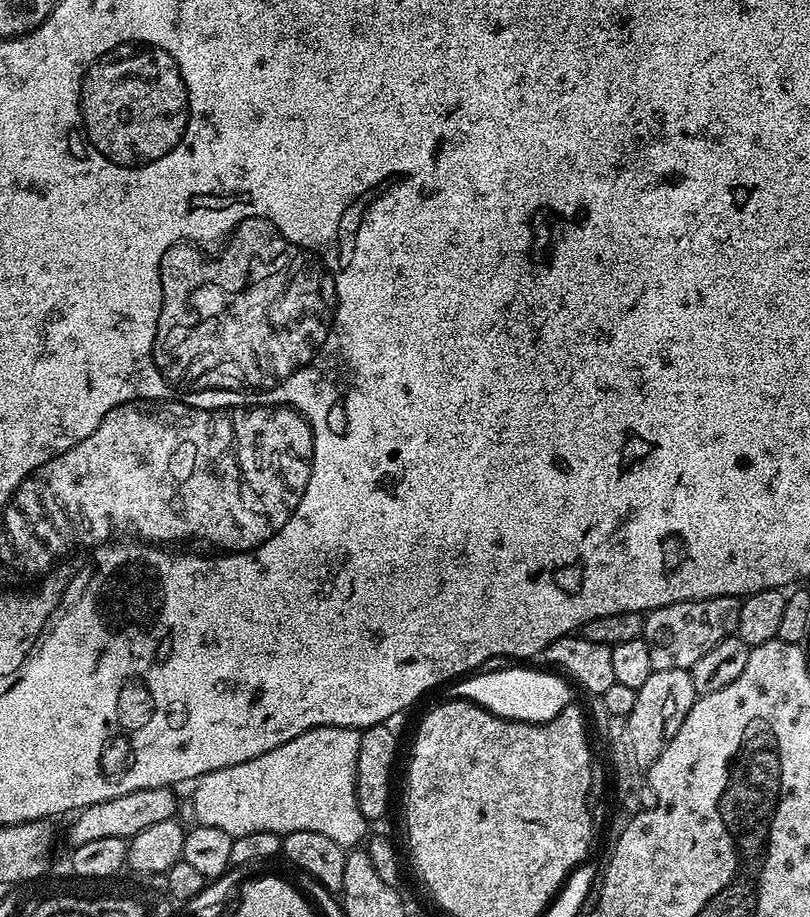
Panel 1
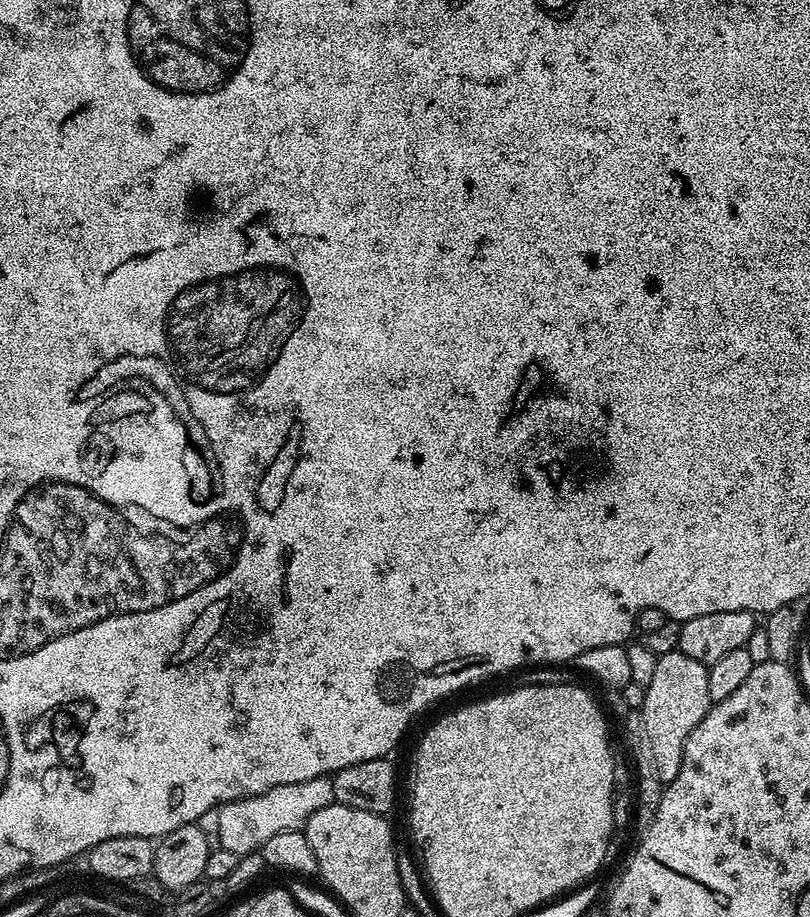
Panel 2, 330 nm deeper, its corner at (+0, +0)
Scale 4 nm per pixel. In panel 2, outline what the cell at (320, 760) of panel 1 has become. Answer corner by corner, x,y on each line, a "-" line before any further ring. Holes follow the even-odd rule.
319,776
310,782
290,782
290,786
267,788
262,794
220,805
216,816
216,836
219,847
230,850
235,856
251,856
259,853
274,834
295,832
318,810
333,803
332,781

